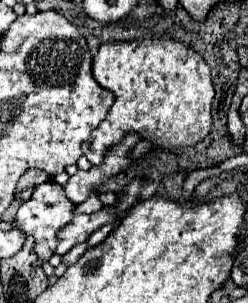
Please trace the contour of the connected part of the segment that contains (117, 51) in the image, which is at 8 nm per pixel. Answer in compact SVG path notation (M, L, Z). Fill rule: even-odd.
M140 39L132 43L104 43L94 61L92 75L100 87L114 95L114 105L110 107L106 119L92 131L90 139L82 143L82 151L92 165L100 165L110 147L118 145L128 133L136 133L140 139L150 141L152 145L174 151L178 147L196 145L202 141L212 127L210 103L214 99L214 85L210 79L210 69L202 63L200 55L194 55L190 47L172 41L172 39Z

